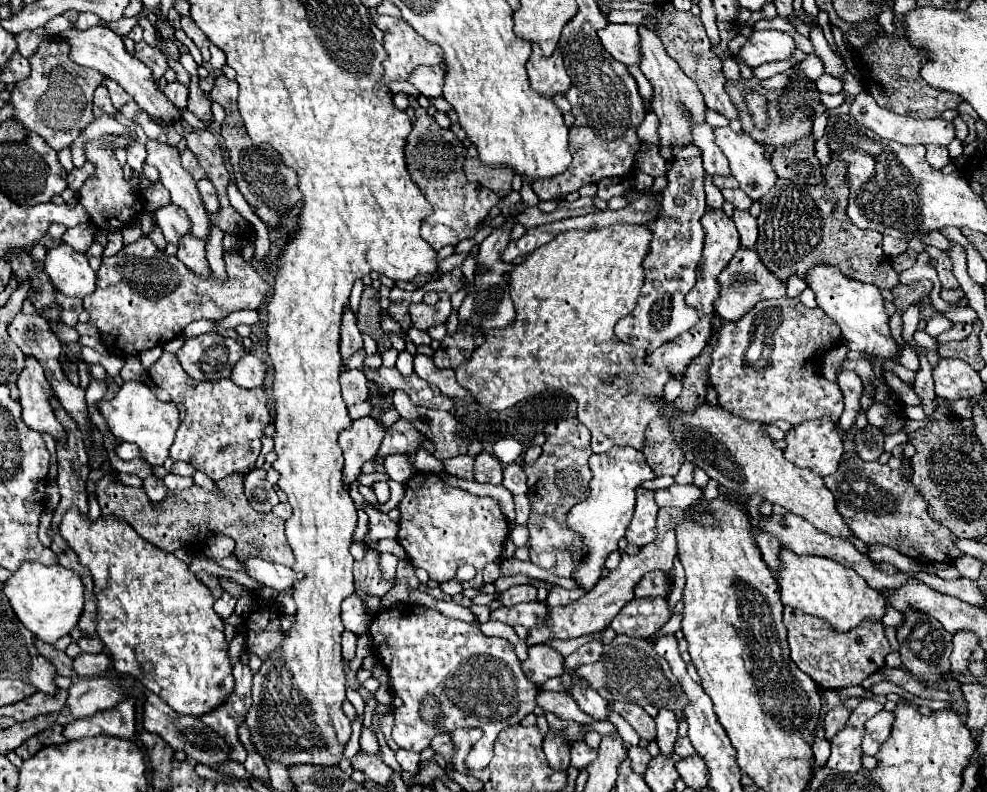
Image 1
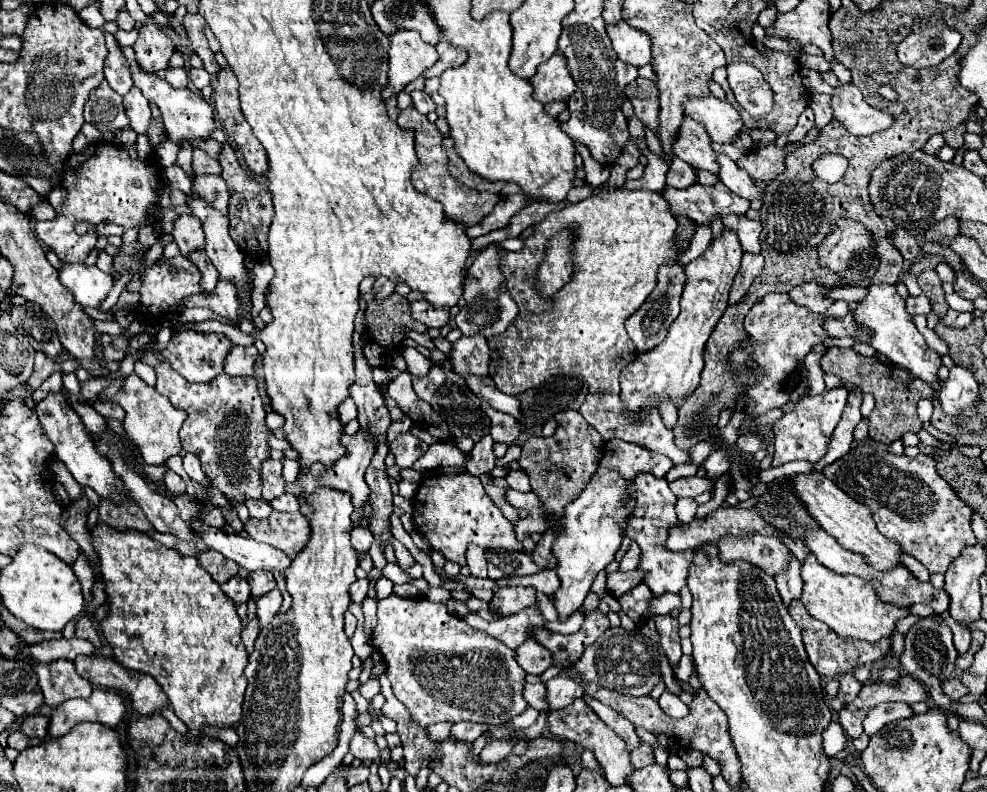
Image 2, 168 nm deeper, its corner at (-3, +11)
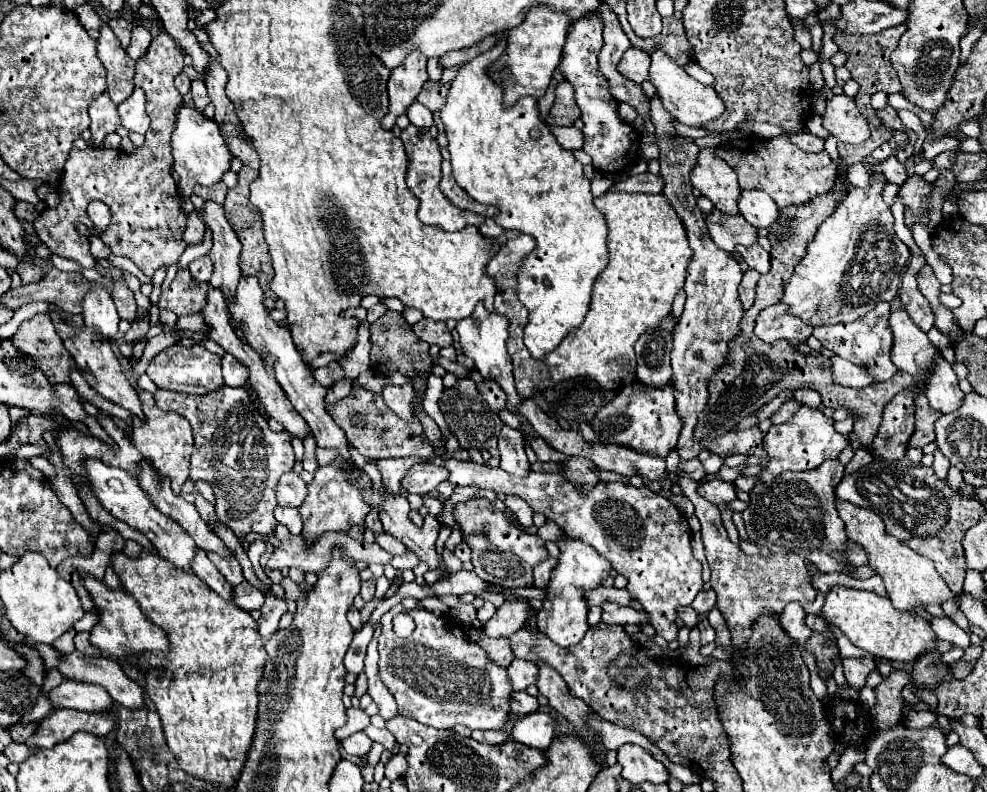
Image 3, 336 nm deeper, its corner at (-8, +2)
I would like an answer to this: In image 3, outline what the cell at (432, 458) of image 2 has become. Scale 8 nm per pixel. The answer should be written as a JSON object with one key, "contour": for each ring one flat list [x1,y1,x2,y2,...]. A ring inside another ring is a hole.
{"contour":[[415,463,407,475,401,479,401,487,407,493,417,493,417,495,427,495,439,485,441,481,447,479,447,469,437,467,437,465,427,465,427,463]]}

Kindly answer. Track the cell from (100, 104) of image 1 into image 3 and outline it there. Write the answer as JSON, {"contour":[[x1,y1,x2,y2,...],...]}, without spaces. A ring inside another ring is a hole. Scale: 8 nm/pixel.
{"contour":[[101,93,89,107,89,117,91,117,91,141,89,145,101,145,105,135,113,133,115,127,121,123,117,115,117,105,109,99,107,93]]}

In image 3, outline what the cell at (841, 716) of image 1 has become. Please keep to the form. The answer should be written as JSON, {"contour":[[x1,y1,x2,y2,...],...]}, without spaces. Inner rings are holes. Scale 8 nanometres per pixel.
{"contour":[[845,657,845,679,853,689,863,689,865,677,875,669,875,657]]}

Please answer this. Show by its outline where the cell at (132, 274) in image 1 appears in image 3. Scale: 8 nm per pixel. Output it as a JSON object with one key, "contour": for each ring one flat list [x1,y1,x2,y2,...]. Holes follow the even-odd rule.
{"contour":[[179,269,175,275,175,283,161,291,159,307,169,309,181,315,195,315,201,313,207,299,207,283,199,283,191,277,189,269]]}

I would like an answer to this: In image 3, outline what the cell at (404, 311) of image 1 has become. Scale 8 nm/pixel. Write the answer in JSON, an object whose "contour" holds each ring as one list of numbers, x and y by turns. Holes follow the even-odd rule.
{"contour":[[385,313,369,327,371,340,371,369,379,375,401,373,405,377,415,377,417,373,429,375,433,361,429,357,429,345,421,341,413,329,405,323,401,313]]}

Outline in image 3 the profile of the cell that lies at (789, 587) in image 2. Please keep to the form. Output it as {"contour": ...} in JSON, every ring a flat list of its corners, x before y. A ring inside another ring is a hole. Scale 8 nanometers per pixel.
{"contour":[[789,603,787,609,783,611,783,615,779,617,779,621,781,621,783,631,787,631,787,635,791,639,795,639,799,649,805,649,805,641,807,641,807,637,811,637,811,629,807,629,807,625,805,625,803,607,799,607,799,603]]}

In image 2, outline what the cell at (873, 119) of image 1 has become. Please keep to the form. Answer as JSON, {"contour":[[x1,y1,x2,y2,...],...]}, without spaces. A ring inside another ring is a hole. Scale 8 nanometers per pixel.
{"contour":[[844,84,834,90,832,110,834,118,856,136,882,132,894,124,894,116,866,104,866,100,862,100,862,92,858,92,854,84]]}

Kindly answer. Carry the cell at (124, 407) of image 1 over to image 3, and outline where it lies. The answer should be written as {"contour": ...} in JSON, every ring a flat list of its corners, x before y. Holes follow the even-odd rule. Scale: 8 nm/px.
{"contour":[[139,391,139,399,141,399,143,413,145,413,147,421,139,421,137,417,133,417,133,439,131,439,131,443,151,463,151,467,157,471,159,477,171,479,173,493,181,495,181,485,189,477,189,459,193,453,191,427,181,415,175,415,173,411,161,411,155,405,155,399,151,393]]}

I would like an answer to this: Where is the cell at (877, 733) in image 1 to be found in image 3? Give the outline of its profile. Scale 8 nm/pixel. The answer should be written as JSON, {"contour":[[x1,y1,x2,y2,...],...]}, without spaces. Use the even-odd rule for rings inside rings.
{"contour":[[913,711,907,717,905,727,931,727,937,723,937,715,933,711]]}

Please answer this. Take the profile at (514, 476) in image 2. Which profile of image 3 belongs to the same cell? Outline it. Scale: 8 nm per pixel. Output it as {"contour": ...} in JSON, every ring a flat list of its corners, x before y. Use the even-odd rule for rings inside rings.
{"contour":[[509,495,509,497,505,499,505,505,507,505,507,509,519,519,521,525,525,525,525,527,531,527,531,525,533,525,533,509,531,509,521,497]]}

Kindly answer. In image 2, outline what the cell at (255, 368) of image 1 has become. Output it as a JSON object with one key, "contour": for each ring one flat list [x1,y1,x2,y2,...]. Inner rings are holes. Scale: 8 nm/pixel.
{"contour":[[254,344,234,346,226,358,224,372,230,376,254,376,256,358,258,358,258,350]]}

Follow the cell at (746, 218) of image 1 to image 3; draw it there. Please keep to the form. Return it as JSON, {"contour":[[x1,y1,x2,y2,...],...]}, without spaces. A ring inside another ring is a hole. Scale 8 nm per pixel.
{"contour":[[755,243,753,247,737,245,735,251,743,257,743,261,749,265,749,269,755,269,759,273,767,273,769,271,769,253,759,243]]}

